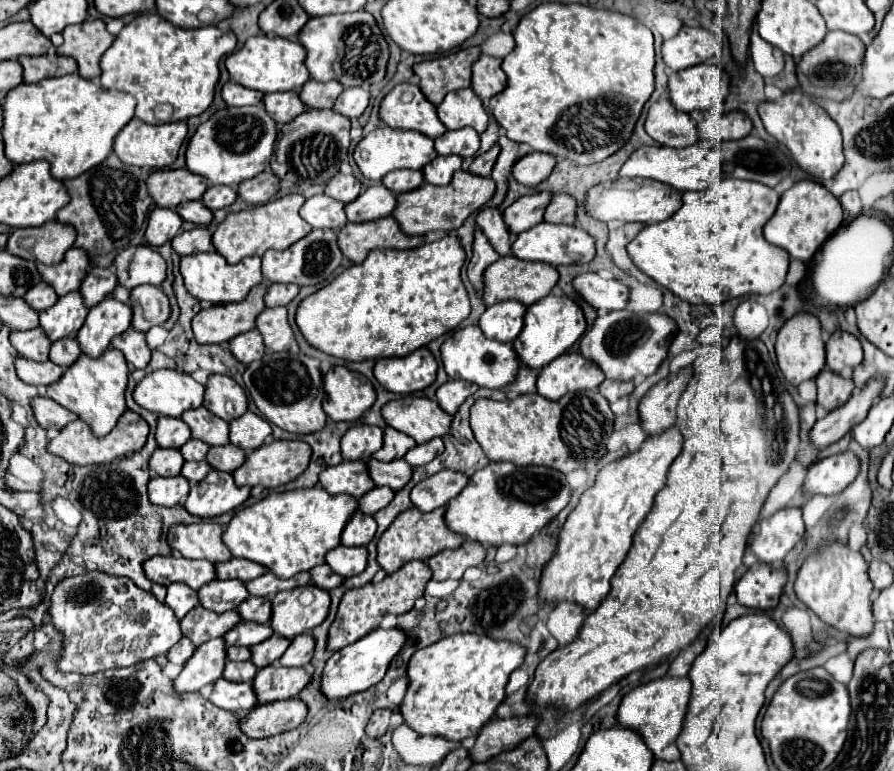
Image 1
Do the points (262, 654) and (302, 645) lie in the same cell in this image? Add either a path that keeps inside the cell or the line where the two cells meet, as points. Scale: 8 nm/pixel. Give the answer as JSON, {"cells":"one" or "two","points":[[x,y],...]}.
{"cells":"two","points":[[277,662],[277,660],[280,659],[280,657],[282,657],[282,655],[286,652],[286,649],[289,649],[291,640]]}

